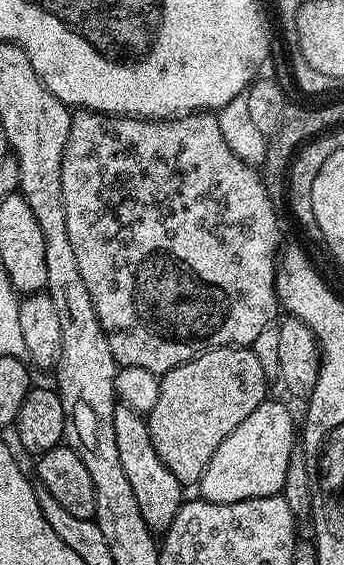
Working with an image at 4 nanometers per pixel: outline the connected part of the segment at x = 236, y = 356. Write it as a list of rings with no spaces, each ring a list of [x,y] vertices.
[[[251,348],[193,350],[192,353],[168,363],[155,375],[152,403],[148,405],[142,419],[142,437],[147,453],[154,459],[156,469],[177,486],[191,487],[198,472],[202,472],[202,464],[206,464],[210,452],[214,452],[220,441],[269,397],[268,386],[270,380],[262,372],[262,364],[258,364],[258,356],[254,356]]]

